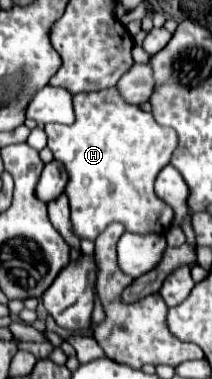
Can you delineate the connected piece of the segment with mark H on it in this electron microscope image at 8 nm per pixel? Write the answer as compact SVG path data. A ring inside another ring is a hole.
M106 88L102 92L88 92L74 96L74 114L76 122L70 126L64 124L46 124L48 148L54 154L54 160L62 162L68 184L66 196L72 210L72 232L80 240L96 240L106 226L112 222L124 224L128 232L134 234L166 234L170 230L170 220L174 220L174 210L162 202L154 192L156 174L170 162L170 156L178 144L174 130L160 126L152 114L124 102L116 90Z

